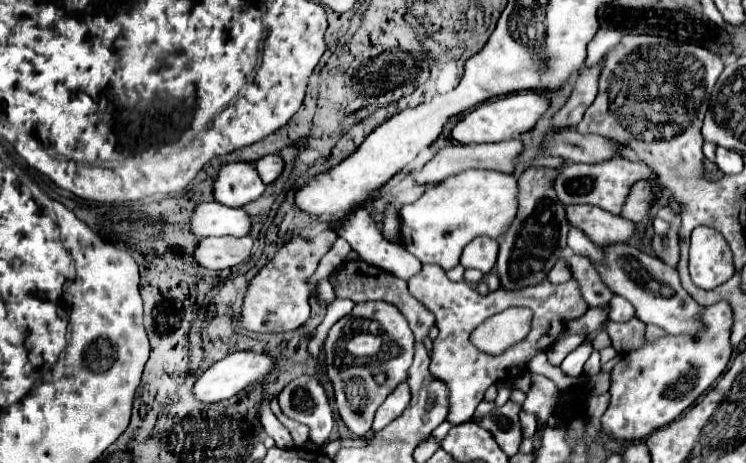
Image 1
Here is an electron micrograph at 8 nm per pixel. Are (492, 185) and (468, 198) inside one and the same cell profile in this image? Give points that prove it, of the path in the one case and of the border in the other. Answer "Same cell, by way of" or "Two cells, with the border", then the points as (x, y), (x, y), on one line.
Same cell, by way of (480, 192)

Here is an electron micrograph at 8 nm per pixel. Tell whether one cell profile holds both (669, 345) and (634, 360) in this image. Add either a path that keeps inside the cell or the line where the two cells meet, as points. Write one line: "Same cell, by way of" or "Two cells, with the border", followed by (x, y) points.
Same cell, by way of (655, 353)

